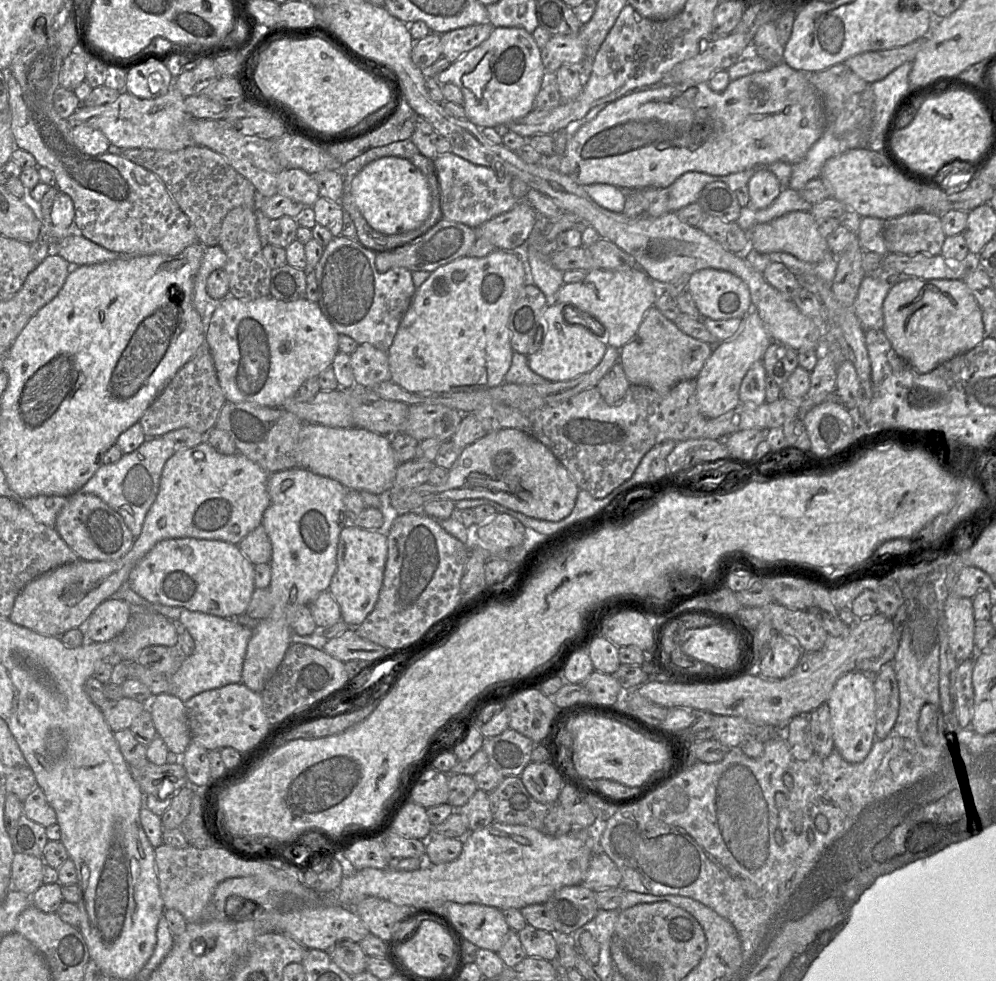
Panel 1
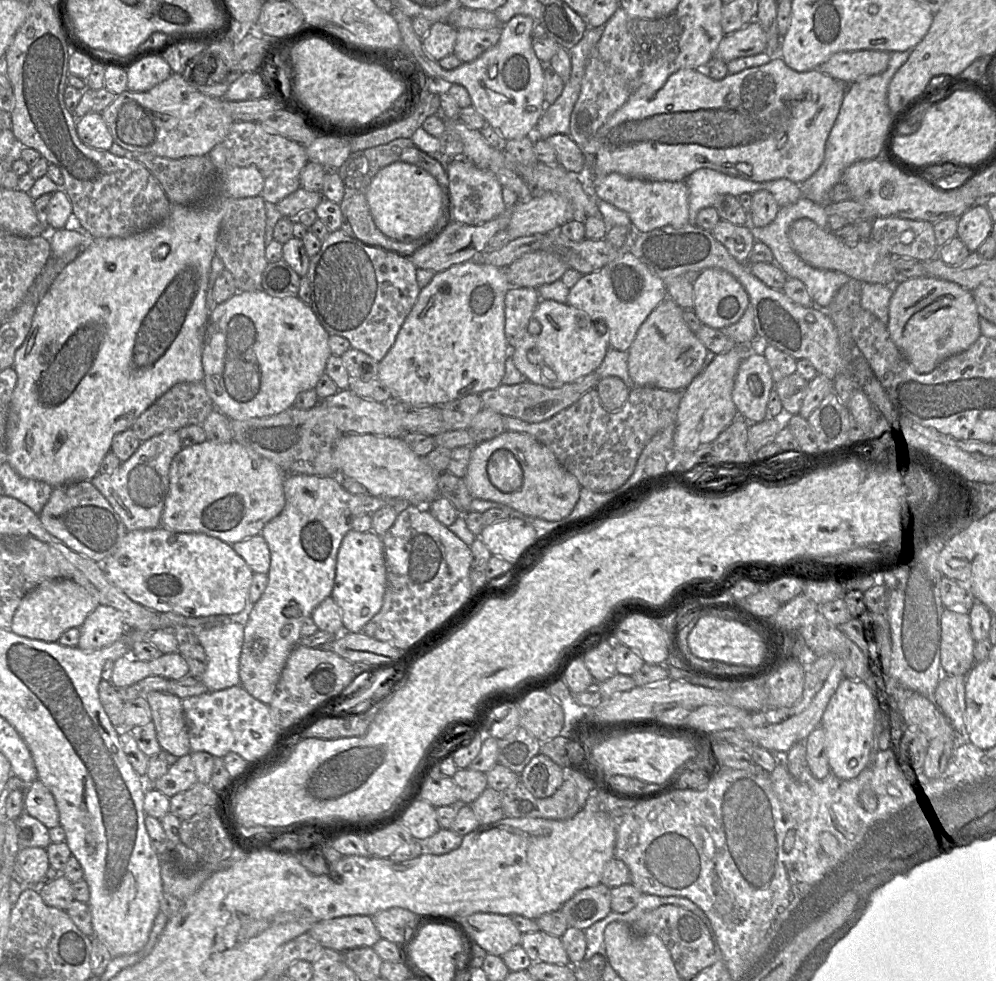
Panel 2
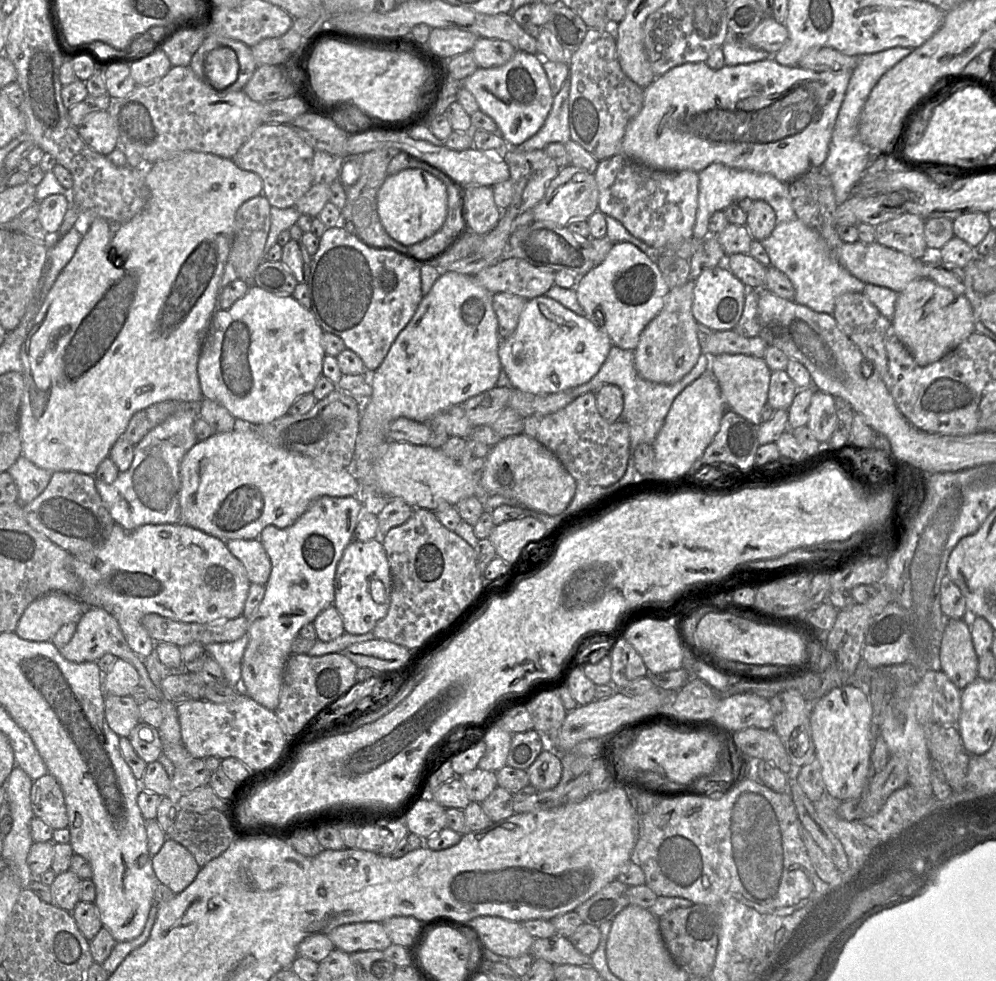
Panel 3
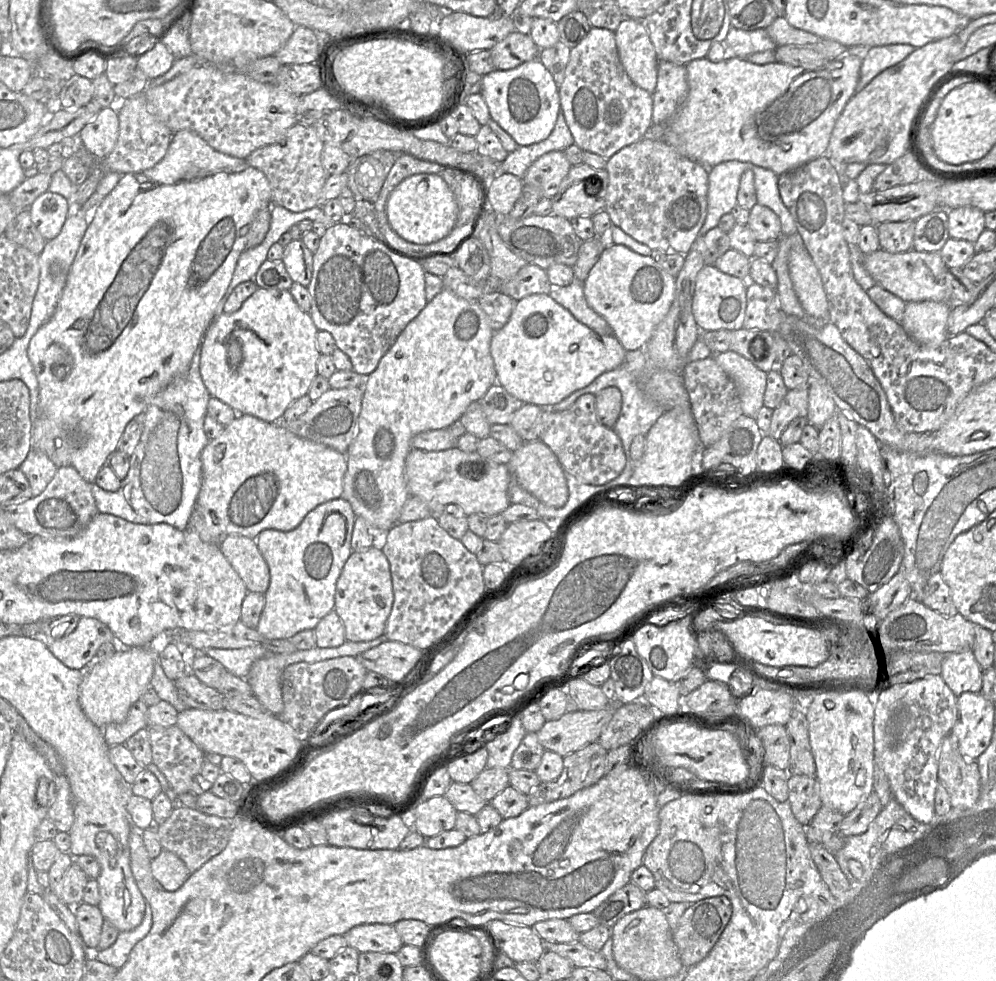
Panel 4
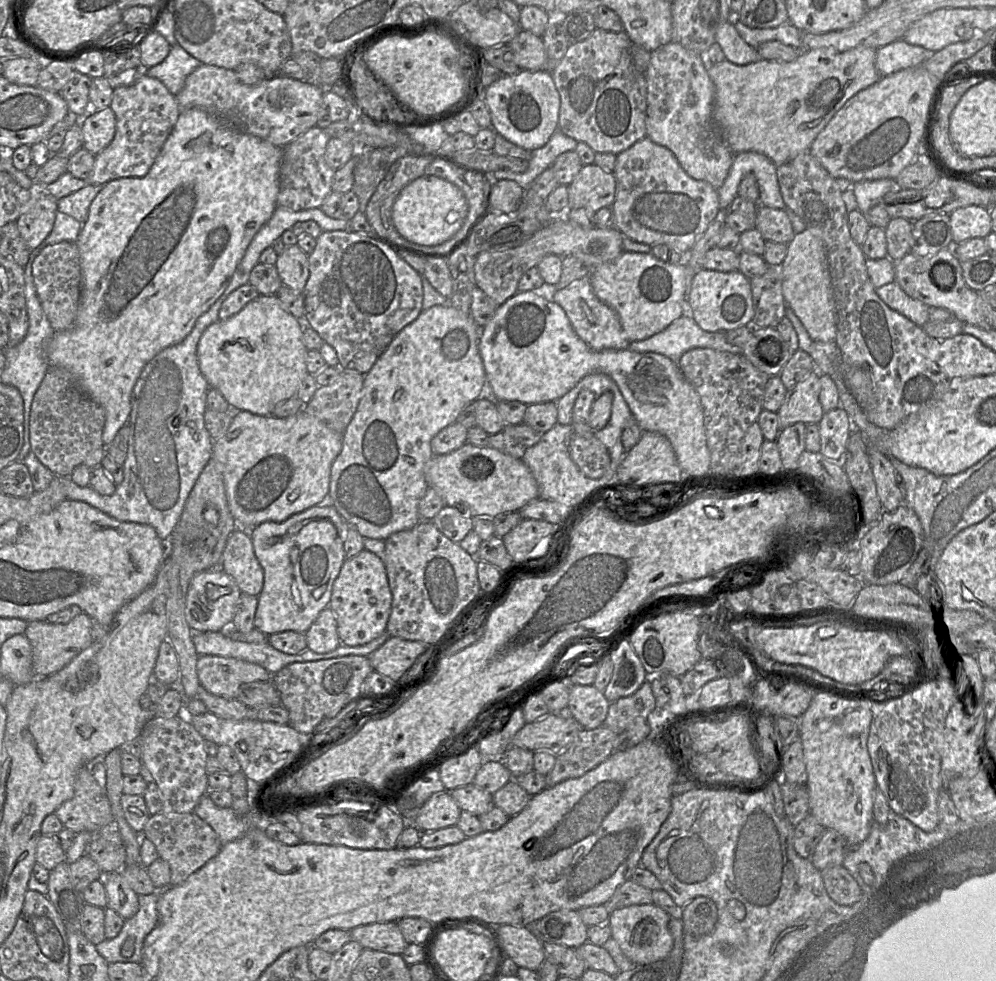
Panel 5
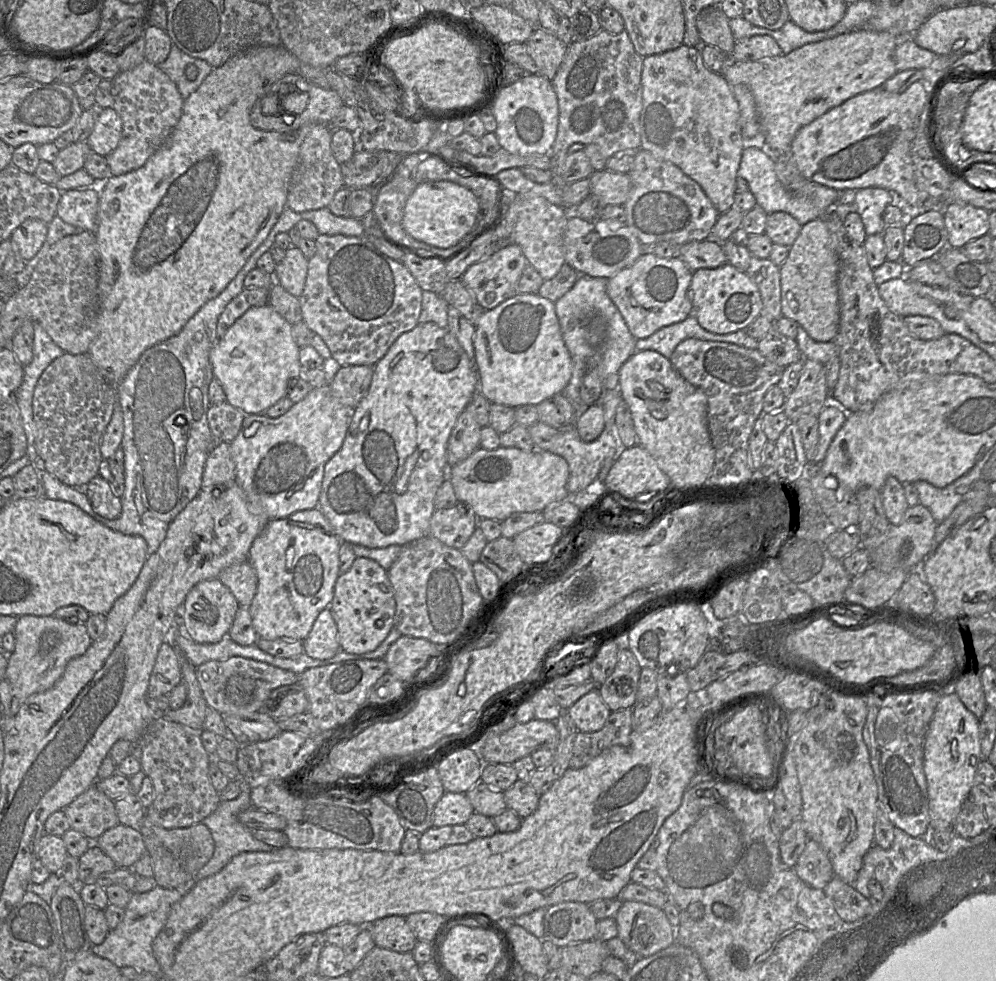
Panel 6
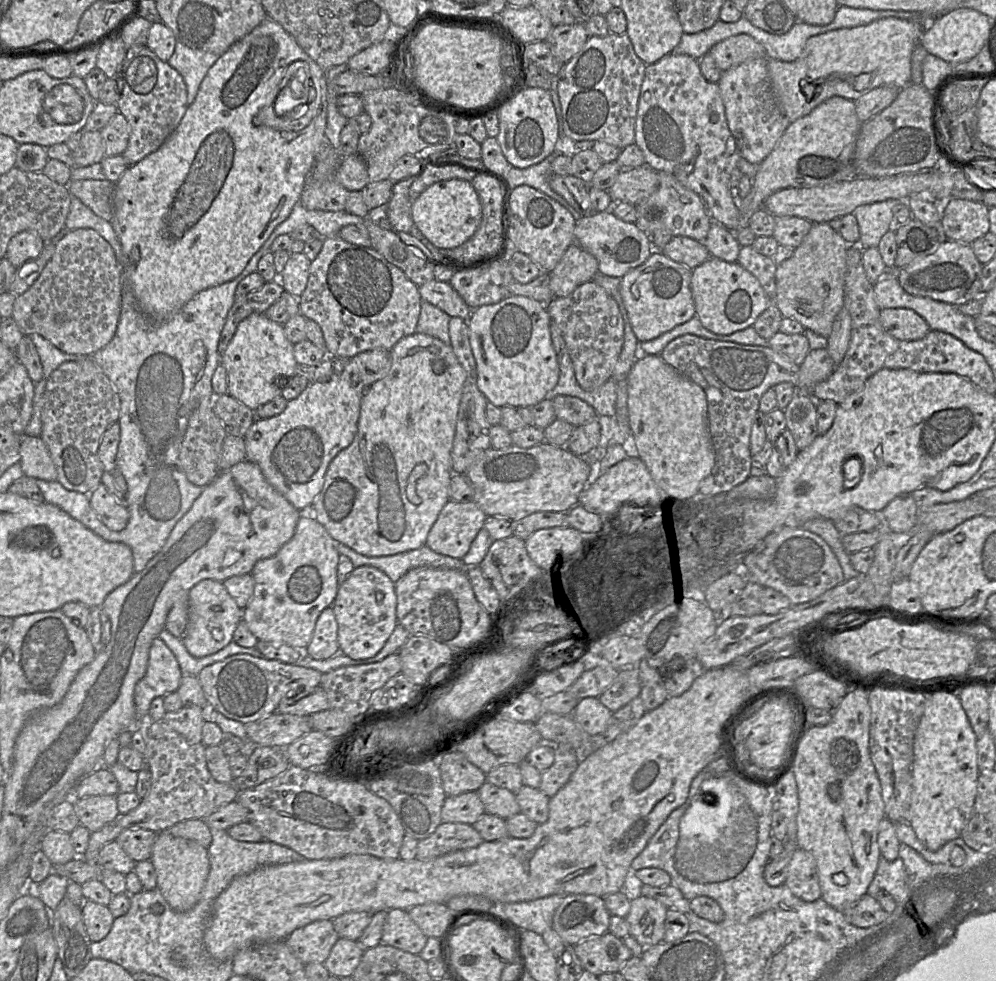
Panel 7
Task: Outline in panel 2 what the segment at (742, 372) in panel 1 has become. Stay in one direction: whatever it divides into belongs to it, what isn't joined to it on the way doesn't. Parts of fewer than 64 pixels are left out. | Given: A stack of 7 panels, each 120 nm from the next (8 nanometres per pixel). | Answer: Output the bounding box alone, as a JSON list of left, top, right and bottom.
[673,344,753,452]

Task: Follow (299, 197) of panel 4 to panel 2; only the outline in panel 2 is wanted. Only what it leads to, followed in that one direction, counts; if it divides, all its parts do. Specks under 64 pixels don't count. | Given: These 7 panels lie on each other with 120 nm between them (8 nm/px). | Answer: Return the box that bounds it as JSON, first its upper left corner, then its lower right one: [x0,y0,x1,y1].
[222,121,308,204]

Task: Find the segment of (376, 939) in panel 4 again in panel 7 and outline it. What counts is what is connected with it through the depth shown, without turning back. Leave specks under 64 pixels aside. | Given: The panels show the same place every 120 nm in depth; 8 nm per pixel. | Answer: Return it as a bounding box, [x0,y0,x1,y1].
[382,910,428,955]

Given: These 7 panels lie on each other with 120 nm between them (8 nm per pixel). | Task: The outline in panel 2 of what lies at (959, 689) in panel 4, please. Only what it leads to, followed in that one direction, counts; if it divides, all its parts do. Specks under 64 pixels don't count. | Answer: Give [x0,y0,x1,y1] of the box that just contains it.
[940,609,976,676]

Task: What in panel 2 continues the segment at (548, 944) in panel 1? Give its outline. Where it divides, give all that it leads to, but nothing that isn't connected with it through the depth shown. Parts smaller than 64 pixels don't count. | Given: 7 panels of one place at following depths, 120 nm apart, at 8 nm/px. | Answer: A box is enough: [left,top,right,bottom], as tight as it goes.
[521,930,571,965]

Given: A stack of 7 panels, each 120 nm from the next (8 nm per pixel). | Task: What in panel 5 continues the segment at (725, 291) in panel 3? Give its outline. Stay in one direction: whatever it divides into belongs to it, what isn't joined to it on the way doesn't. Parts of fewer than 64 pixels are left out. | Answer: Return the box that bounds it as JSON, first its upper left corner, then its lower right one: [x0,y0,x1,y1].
[688,270,754,332]

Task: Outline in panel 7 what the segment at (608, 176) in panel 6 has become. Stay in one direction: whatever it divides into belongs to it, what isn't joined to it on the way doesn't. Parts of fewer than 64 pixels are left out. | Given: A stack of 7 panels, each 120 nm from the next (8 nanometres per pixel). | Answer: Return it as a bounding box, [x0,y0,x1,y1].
[607,165,658,205]

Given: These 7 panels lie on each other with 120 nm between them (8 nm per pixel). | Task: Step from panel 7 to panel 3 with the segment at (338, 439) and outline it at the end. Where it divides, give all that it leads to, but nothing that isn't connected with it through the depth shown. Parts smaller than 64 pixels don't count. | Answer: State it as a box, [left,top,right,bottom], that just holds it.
[180,426,360,541]

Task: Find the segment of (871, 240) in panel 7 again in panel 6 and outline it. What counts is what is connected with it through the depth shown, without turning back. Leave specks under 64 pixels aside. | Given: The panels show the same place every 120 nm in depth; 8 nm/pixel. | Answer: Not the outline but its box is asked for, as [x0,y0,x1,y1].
[855,187,896,236]

